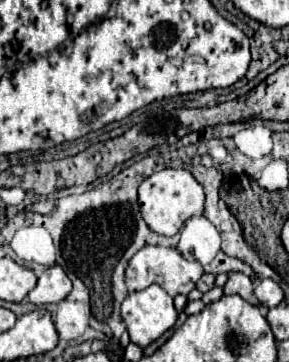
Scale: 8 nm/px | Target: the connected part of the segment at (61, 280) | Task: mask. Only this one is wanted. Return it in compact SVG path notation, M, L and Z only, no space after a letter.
M51 266L45 268L43 274L39 276L37 286L29 292L29 302L43 306L43 304L51 304L51 302L61 302L63 298L67 298L67 294L71 292L71 280L65 274L65 270L61 266Z

